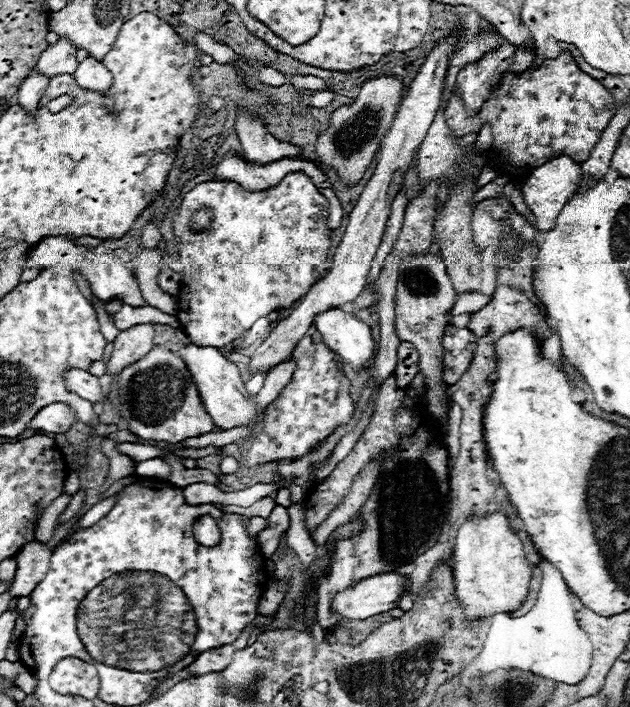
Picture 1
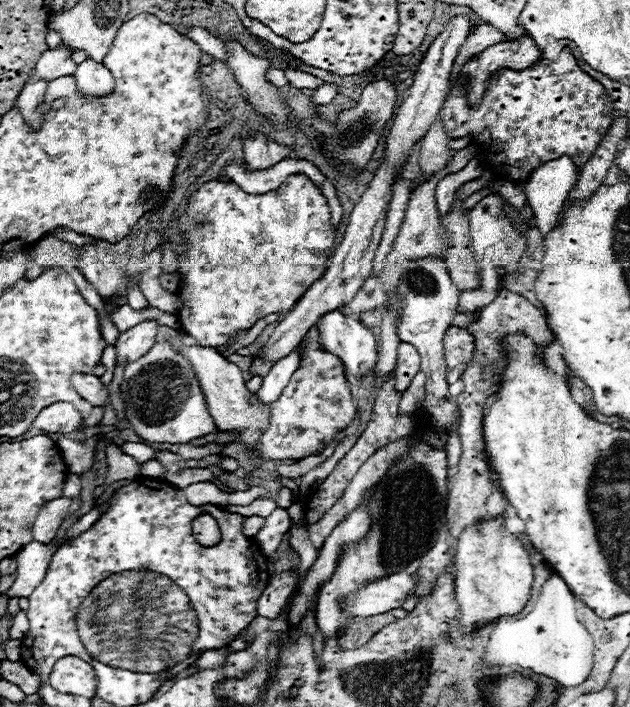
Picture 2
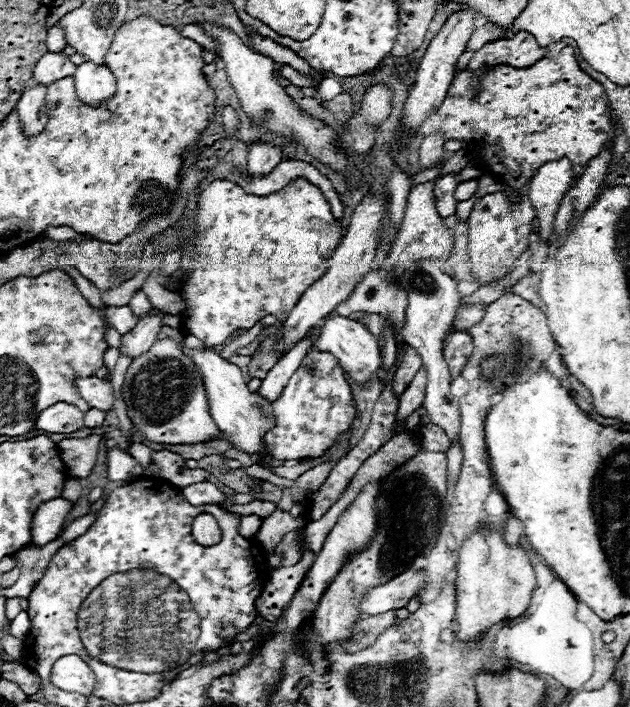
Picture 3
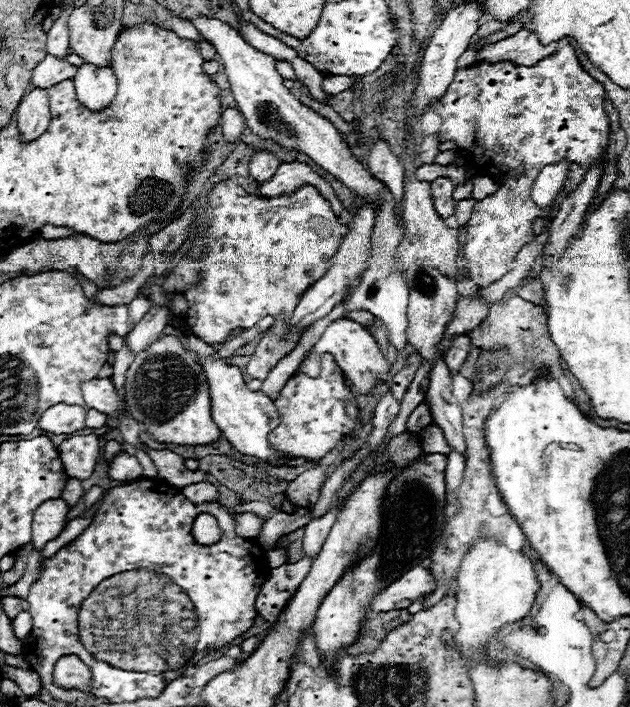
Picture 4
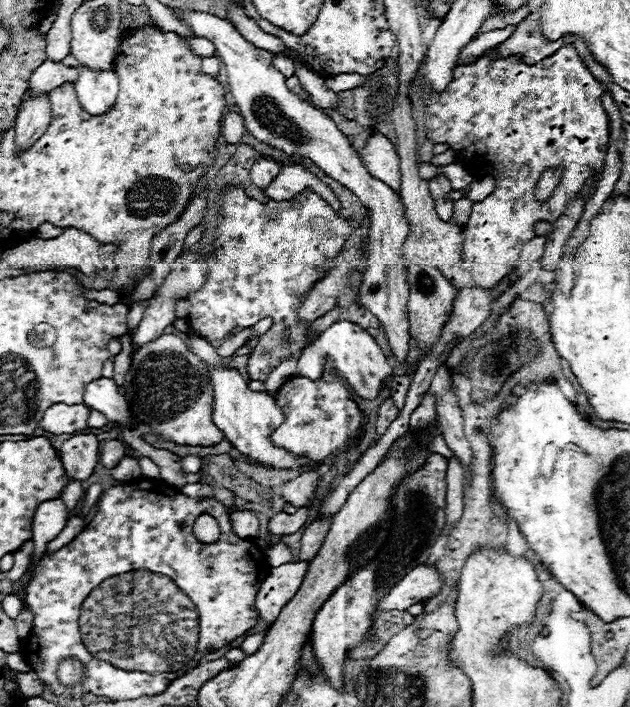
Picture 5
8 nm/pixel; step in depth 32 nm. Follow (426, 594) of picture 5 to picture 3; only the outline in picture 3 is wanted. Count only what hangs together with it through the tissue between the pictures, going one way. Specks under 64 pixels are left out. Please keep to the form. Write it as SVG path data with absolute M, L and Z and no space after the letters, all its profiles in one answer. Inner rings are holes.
M422 570L402 572L388 584L370 590L360 604L360 612L364 616L376 616L380 612L404 608L414 596L418 596L422 588L426 588L426 574Z

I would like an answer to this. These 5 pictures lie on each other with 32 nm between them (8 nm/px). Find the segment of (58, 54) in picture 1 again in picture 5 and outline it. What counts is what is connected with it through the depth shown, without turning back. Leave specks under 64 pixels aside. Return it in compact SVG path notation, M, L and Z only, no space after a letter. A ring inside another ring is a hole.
M46 60L36 68L36 72L30 76L30 94L50 94L58 86L66 82L76 82L78 80L78 68L64 66L62 62L50 62Z

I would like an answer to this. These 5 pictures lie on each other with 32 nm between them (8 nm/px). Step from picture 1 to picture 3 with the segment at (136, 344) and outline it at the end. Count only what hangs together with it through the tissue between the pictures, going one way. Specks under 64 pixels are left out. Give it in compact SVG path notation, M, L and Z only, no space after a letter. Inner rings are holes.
M158 312L158 314L152 314L152 316L144 316L128 334L122 336L122 352L126 352L128 356L136 358L140 356L142 352L146 352L154 342L156 342L156 336L160 332L160 328L164 326L162 324L162 316L166 312Z

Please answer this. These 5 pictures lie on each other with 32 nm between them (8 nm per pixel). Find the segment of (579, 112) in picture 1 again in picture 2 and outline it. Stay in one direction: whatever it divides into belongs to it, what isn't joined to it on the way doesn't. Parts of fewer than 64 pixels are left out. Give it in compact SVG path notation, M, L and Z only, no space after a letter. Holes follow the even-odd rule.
M564 48L556 62L542 58L542 62L536 62L534 66L530 66L526 70L510 70L510 68L498 70L496 78L486 82L486 92L478 106L468 104L466 90L462 86L462 80L458 78L454 88L448 92L446 102L438 114L442 116L444 130L448 132L450 138L472 136L476 140L484 130L488 130L490 144L482 146L478 150L480 164L484 168L492 170L498 178L506 178L514 186L522 188L536 168L540 168L548 160L556 160L560 156L568 156L576 166L580 166L578 170L582 170L582 166L592 158L592 154L596 152L598 144L602 142L604 134L608 132L608 128L612 124L612 114L604 114L610 110L612 110L612 100L608 100L604 86L600 82L592 80L592 76L588 76L586 72L582 72L578 68L578 62L576 62L572 50Z

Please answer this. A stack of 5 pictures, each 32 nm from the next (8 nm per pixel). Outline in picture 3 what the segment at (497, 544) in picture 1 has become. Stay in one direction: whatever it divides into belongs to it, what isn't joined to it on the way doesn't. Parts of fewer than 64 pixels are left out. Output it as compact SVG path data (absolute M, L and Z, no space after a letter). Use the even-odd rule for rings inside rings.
M478 532L462 544L456 568L456 620L460 624L458 640L476 642L488 628L522 616L532 600L536 576L528 554L522 548L510 548L496 532Z

